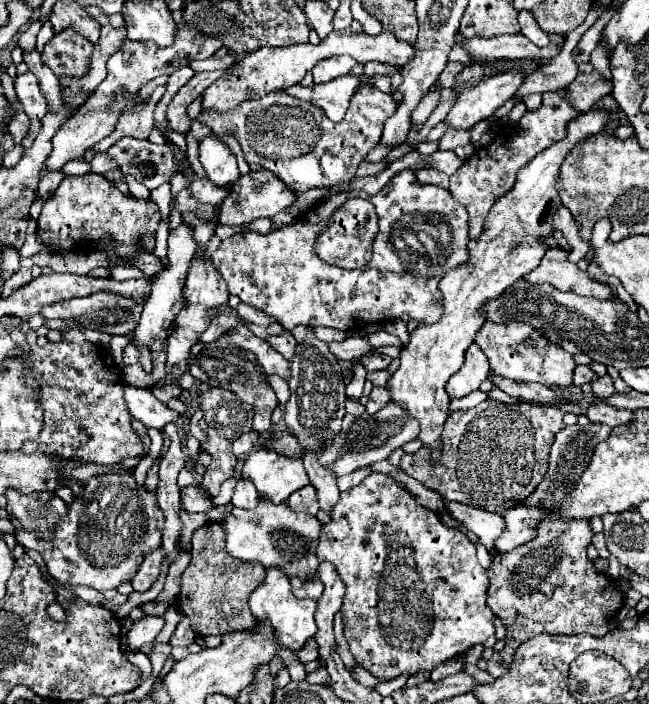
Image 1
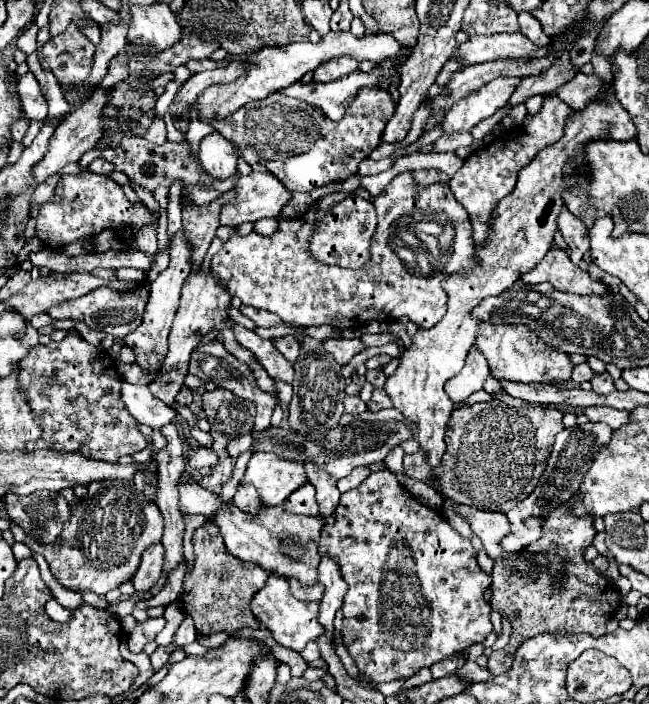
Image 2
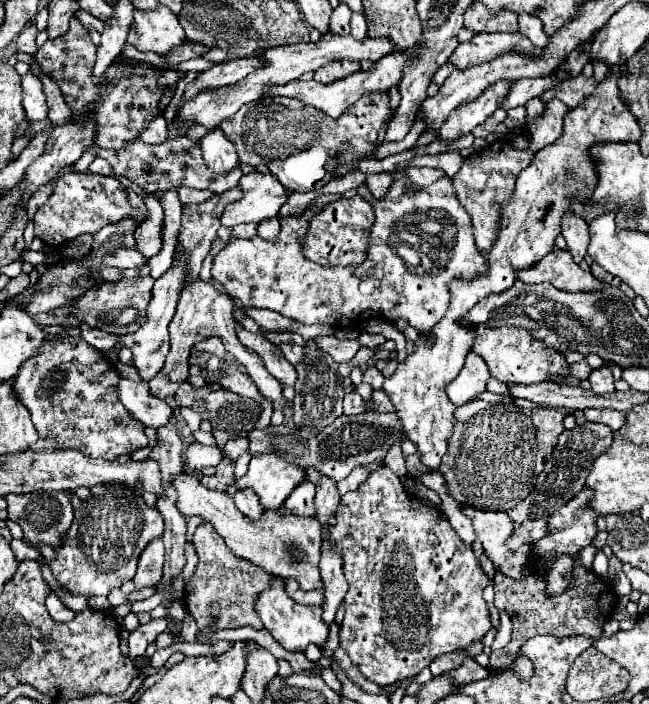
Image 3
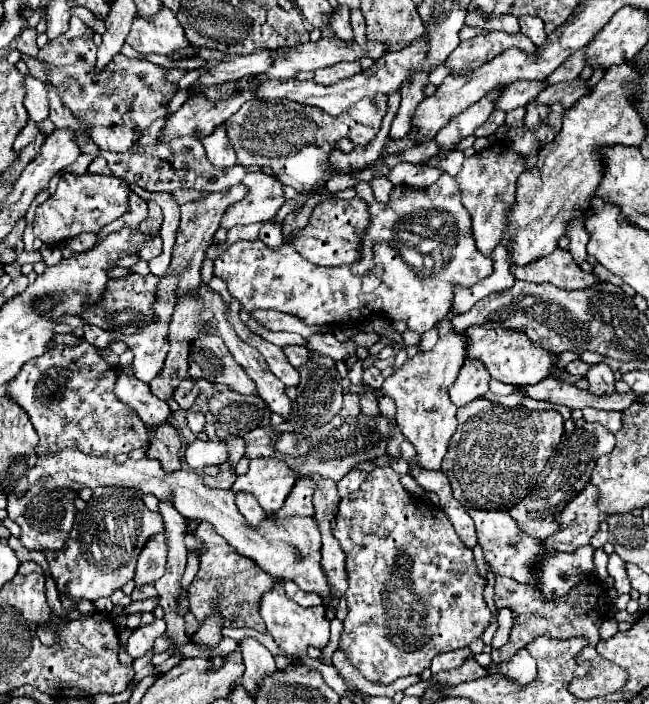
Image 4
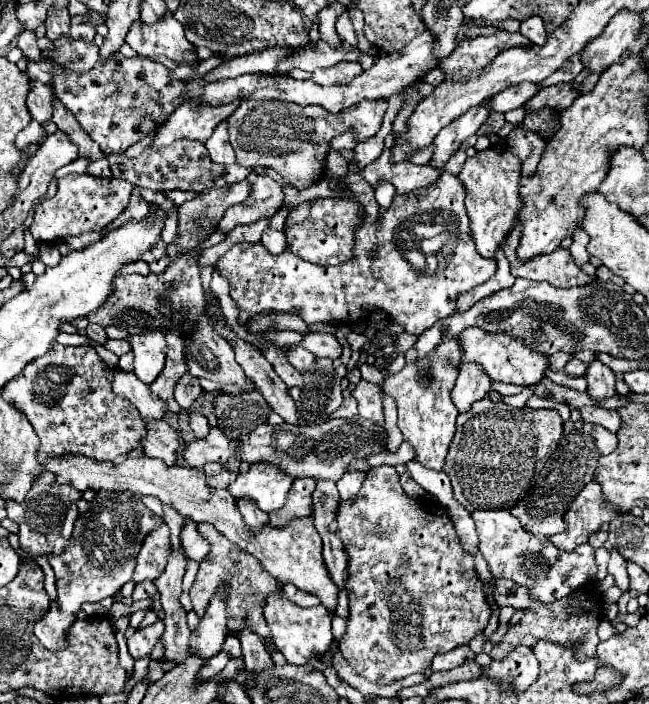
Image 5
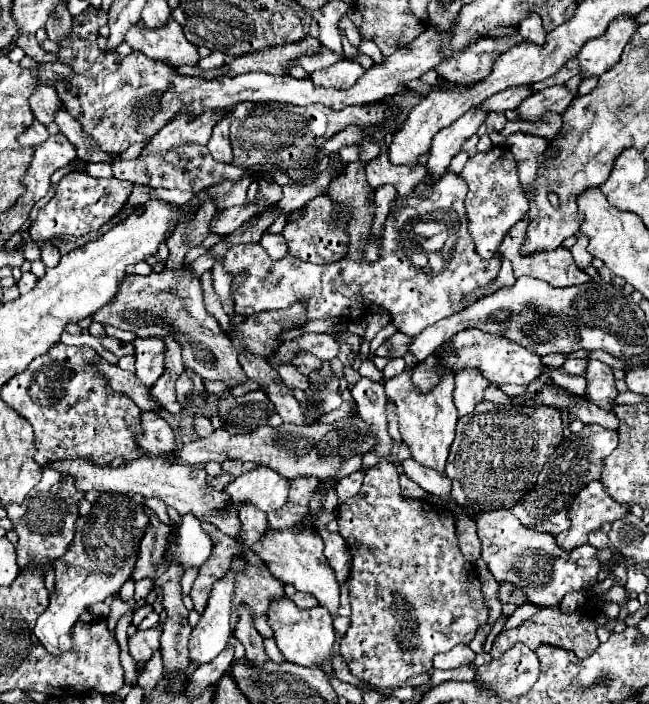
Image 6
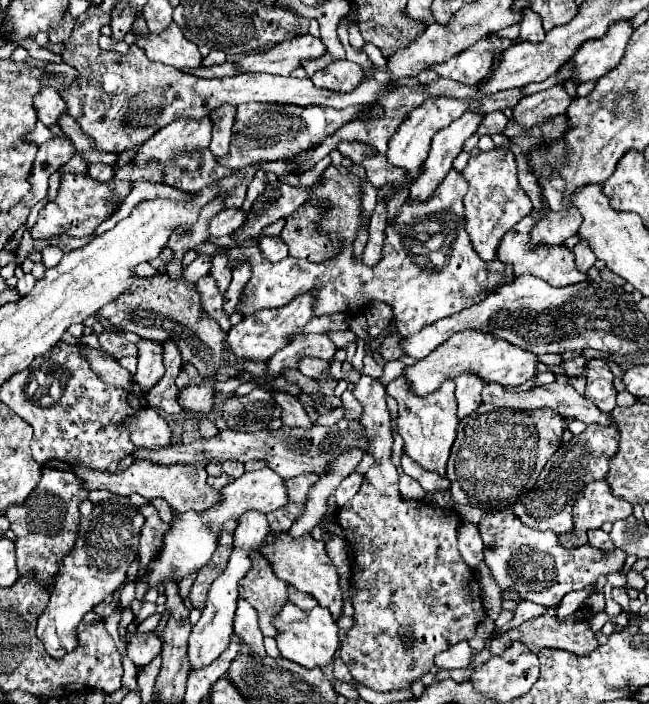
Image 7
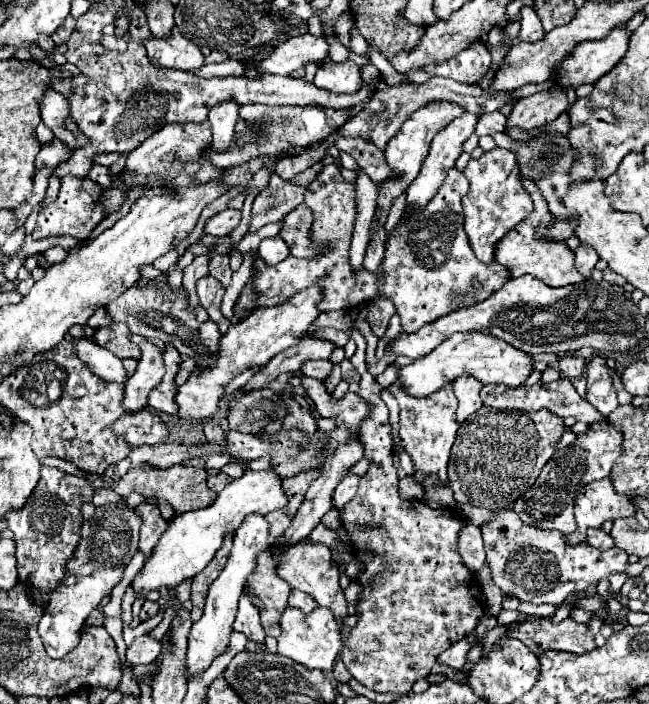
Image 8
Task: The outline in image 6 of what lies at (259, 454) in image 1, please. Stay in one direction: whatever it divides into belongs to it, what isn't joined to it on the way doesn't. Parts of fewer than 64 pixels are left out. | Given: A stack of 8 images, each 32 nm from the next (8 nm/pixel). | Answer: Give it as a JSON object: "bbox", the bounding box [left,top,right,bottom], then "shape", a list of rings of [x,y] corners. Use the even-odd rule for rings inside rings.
{"bbox":[226,466,290,512],"shape":[[[258,466],[242,476],[238,476],[232,484],[228,484],[226,492],[230,494],[232,506],[240,510],[240,504],[254,504],[262,512],[278,510],[286,504],[290,480],[280,476],[276,470],[268,466]]]}

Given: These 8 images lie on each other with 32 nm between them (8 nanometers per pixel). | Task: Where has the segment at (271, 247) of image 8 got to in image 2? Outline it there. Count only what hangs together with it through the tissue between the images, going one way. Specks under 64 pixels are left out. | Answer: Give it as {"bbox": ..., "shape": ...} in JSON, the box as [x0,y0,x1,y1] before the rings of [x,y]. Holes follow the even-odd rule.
{"bbox":[254,218,278,236],"shape":[[[262,218],[262,220],[256,220],[254,222],[254,232],[256,234],[262,234],[262,236],[272,236],[272,232],[276,232],[278,228],[278,220],[276,218]]]}

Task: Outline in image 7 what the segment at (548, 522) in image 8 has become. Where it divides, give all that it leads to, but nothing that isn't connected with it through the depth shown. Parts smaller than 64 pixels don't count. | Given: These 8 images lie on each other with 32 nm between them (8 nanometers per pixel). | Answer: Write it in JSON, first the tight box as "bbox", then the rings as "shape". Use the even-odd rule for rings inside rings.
{"bbox":[512,424,620,534],"shape":[[[588,424],[584,432],[574,434],[570,442],[564,442],[542,468],[538,482],[530,492],[520,496],[520,500],[512,506],[512,512],[522,520],[524,526],[534,530],[550,530],[556,534],[572,532],[572,504],[580,488],[590,484],[592,480],[600,480],[604,472],[608,472],[608,458],[614,456],[618,448],[620,434],[616,428]]]}

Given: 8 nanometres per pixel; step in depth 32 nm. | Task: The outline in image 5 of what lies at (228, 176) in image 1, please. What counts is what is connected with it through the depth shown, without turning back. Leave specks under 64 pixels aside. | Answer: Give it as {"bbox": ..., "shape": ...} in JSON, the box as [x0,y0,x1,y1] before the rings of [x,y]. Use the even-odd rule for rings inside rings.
{"bbox":[204,124,236,166],"shape":[[[218,124],[214,128],[214,134],[204,142],[206,150],[208,150],[208,156],[212,162],[216,164],[222,164],[222,166],[230,166],[236,162],[236,156],[234,156],[234,150],[228,142],[228,124]]]}

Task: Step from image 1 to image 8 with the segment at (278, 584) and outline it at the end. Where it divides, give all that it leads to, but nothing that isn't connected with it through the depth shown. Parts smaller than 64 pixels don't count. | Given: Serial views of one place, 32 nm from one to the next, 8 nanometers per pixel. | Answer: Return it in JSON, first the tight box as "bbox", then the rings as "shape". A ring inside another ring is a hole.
{"bbox":[278,606,342,672],"shape":[[[286,606],[282,612],[278,626],[282,634],[278,636],[278,654],[306,666],[306,668],[320,668],[322,672],[330,672],[334,666],[334,660],[342,648],[342,638],[340,638],[340,624],[332,616],[328,608],[316,608],[316,612],[302,614],[298,608]]]}

